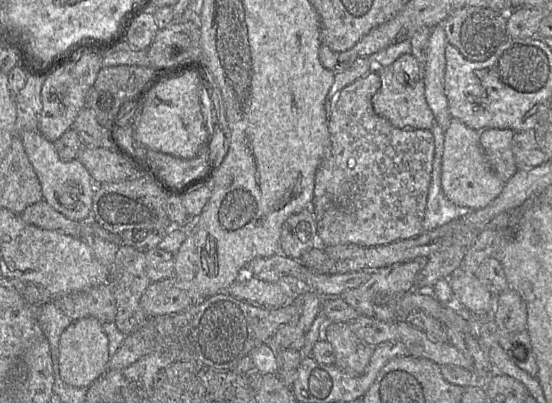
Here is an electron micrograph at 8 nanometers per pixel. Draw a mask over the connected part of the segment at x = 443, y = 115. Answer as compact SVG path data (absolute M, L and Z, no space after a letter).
M438 24L433 27L429 35L428 59L423 66L425 98L434 115L435 122L444 132L448 129L452 120L444 90L445 47L447 43L443 25Z

